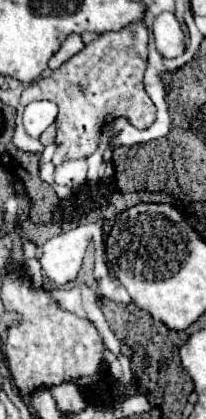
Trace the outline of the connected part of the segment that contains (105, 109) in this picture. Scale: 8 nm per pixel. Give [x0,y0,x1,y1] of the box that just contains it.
[21,23,155,161]

